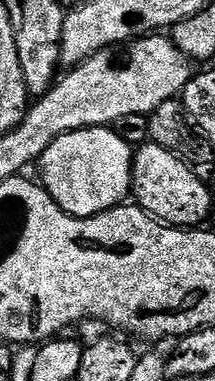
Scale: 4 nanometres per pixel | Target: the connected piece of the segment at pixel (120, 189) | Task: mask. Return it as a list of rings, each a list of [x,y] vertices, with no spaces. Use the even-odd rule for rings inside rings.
[[[110,127],[82,128],[57,138],[45,150],[41,158],[41,183],[62,212],[77,218],[89,218],[120,207],[126,201],[123,199],[132,195],[132,159],[132,145],[117,138]]]

